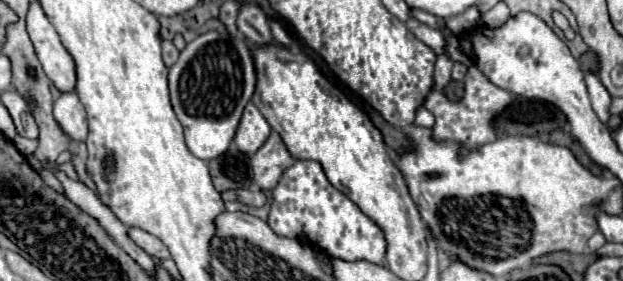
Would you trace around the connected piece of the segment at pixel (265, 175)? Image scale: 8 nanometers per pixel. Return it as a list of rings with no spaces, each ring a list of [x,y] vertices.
[[[271,131],[265,145],[257,153],[251,155],[253,181],[263,191],[275,189],[277,181],[281,179],[281,173],[285,173],[285,169],[289,169],[289,165],[293,165],[293,163],[295,163],[295,159],[289,155],[281,137],[275,131]]]

